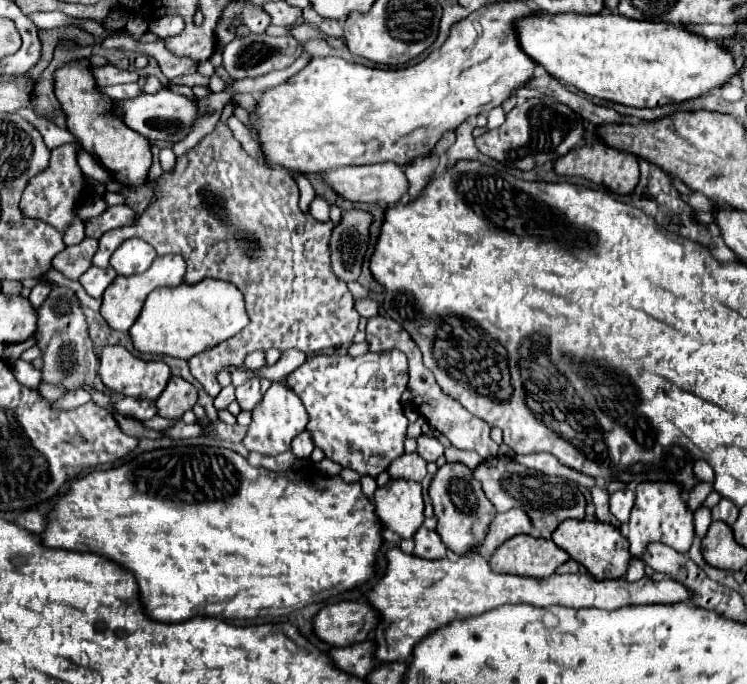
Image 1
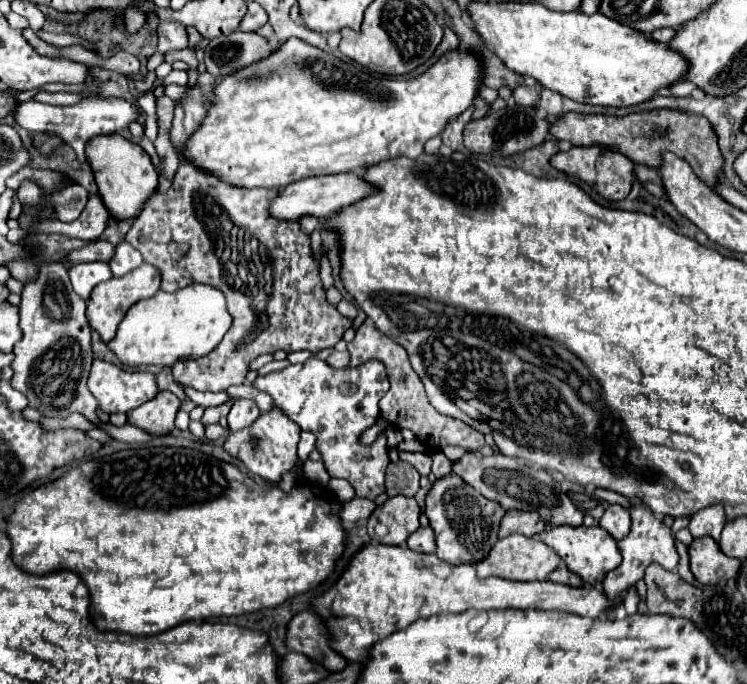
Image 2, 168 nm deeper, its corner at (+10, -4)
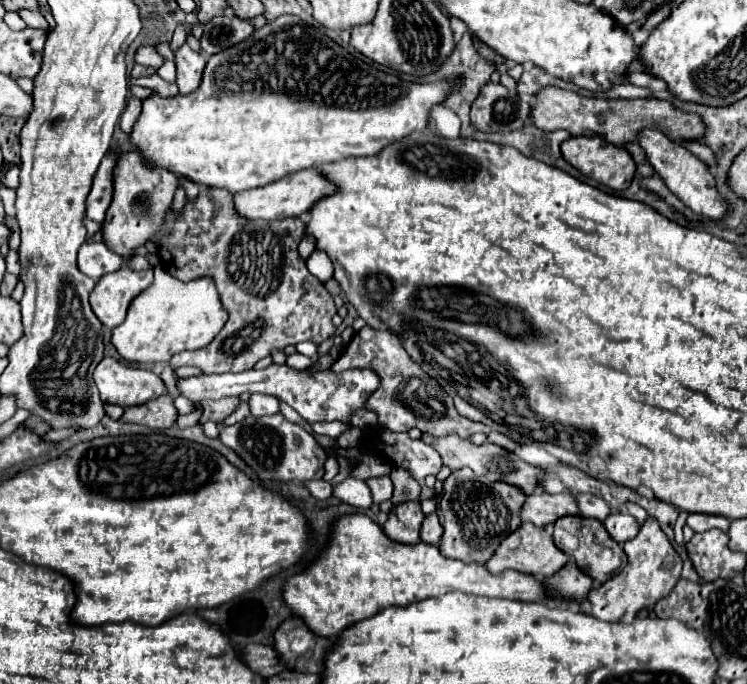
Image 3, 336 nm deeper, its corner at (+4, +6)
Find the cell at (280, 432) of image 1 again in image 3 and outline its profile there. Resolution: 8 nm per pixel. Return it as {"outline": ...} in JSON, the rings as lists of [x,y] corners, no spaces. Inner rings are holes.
{"outline":[[[282,414],[274,416],[246,416],[242,422],[226,426],[220,430],[222,444],[232,448],[262,480],[320,480],[324,476],[326,452],[316,442],[316,438],[302,426],[288,422]]]}

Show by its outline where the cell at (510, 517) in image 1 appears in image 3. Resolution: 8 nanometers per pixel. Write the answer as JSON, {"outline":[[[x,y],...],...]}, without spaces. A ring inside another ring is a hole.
{"outline":[[[536,492],[534,496],[526,498],[526,504],[522,506],[522,520],[532,522],[536,526],[546,526],[554,524],[562,516],[578,514],[578,508],[574,504],[574,496],[566,494],[548,494],[548,492]]]}

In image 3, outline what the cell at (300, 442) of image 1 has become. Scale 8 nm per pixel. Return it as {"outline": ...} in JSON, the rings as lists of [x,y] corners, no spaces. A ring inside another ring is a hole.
{"outline":[[[316,422],[316,424],[312,424],[314,434],[318,434],[318,436],[330,436],[330,438],[340,436],[348,428],[350,426],[348,424],[342,424],[342,422]]]}

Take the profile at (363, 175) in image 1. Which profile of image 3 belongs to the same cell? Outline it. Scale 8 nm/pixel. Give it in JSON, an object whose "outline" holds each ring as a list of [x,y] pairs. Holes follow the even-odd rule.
{"outline":[[[312,168],[312,170],[294,172],[294,174],[286,176],[284,180],[276,180],[274,184],[240,192],[240,194],[234,196],[234,204],[236,204],[236,210],[242,216],[274,220],[274,218],[302,216],[302,214],[310,212],[310,206],[314,206],[318,200],[322,200],[322,198],[326,198],[326,196],[330,196],[334,192],[338,192],[338,186],[334,182],[330,182],[320,170]]]}

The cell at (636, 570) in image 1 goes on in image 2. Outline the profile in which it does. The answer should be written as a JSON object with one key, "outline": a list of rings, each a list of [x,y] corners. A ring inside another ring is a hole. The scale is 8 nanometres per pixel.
{"outline":[[[636,588],[628,590],[628,594],[624,596],[624,608],[626,608],[626,614],[628,614],[628,616],[636,614],[636,610],[638,610],[638,602],[640,602],[640,598],[638,598],[638,594],[636,594]]]}

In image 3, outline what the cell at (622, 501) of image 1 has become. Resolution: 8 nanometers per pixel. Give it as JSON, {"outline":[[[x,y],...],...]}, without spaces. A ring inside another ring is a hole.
{"outline":[[[612,512],[612,514],[604,520],[604,526],[606,526],[608,534],[610,534],[618,544],[622,544],[622,542],[630,540],[632,536],[636,536],[636,534],[638,534],[638,528],[640,528],[640,524],[636,522],[634,516],[622,514],[622,512]]]}

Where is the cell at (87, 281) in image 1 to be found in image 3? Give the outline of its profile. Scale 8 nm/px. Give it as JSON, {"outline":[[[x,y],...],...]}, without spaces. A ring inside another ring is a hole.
{"outline":[[[88,242],[88,244],[80,246],[78,268],[82,274],[90,276],[92,280],[98,280],[104,274],[120,270],[122,264],[124,264],[124,260],[116,252],[106,248],[106,244],[102,244],[102,242]]]}

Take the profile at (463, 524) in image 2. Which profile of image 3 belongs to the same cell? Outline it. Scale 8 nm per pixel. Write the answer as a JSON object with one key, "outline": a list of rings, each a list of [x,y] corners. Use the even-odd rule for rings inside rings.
{"outline":[[[460,468],[444,480],[444,488],[438,494],[438,516],[444,528],[440,552],[446,558],[456,558],[462,562],[488,562],[500,542],[520,526],[520,508],[526,496],[506,484],[490,482],[486,478],[474,476],[470,468]]]}

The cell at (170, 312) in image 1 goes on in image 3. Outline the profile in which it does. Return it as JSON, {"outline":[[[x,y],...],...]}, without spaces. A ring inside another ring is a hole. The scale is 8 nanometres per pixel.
{"outline":[[[156,266],[154,282],[132,300],[124,324],[112,332],[112,344],[128,362],[168,362],[176,352],[204,348],[228,320],[228,312],[220,302],[212,280],[182,282]]]}

